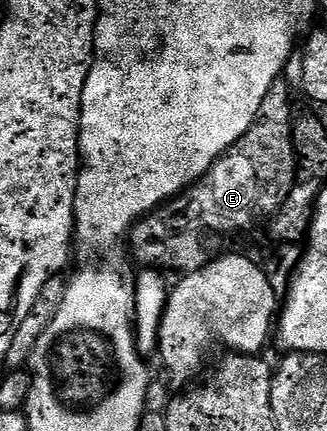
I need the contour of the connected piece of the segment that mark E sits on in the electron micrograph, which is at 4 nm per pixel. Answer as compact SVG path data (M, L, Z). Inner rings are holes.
M286 79L272 83L268 95L264 95L262 112L254 126L238 140L228 152L218 158L217 163L207 171L197 183L184 193L178 194L173 201L159 205L147 213L130 228L128 234L129 252L142 267L153 267L158 271L175 269L178 275L195 273L203 269L208 260L206 240L213 233L242 233L253 227L257 221L265 222L278 212L279 207L288 199L298 174L298 153L294 150L294 122L296 112L290 106L290 85Z

